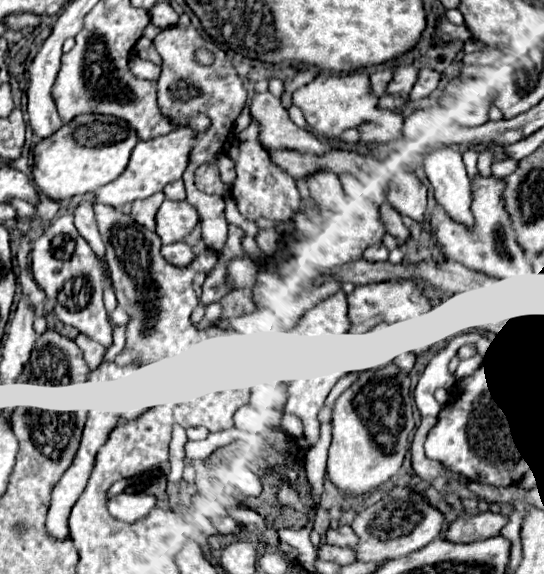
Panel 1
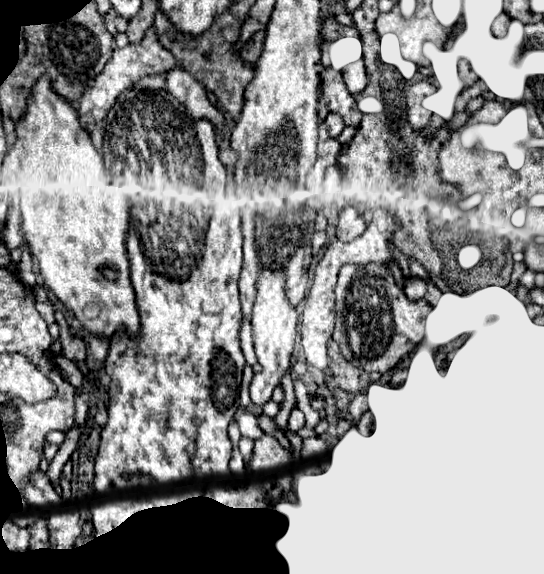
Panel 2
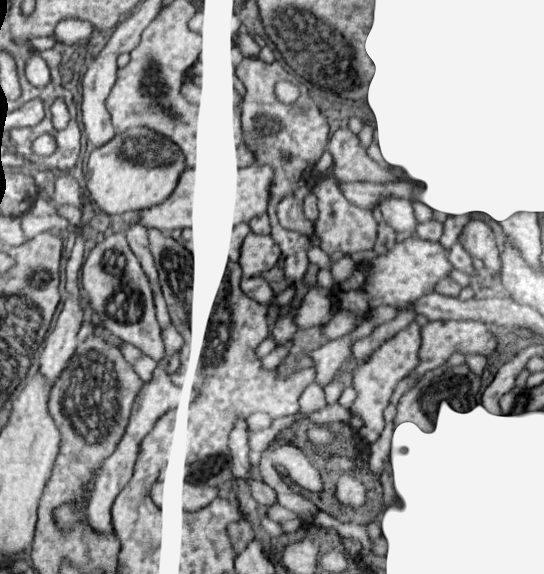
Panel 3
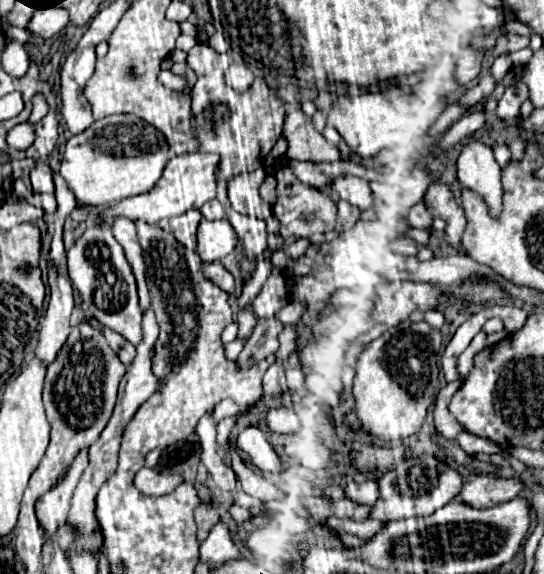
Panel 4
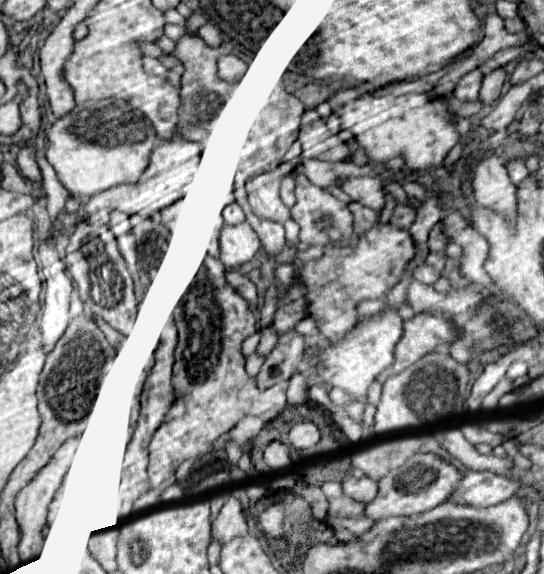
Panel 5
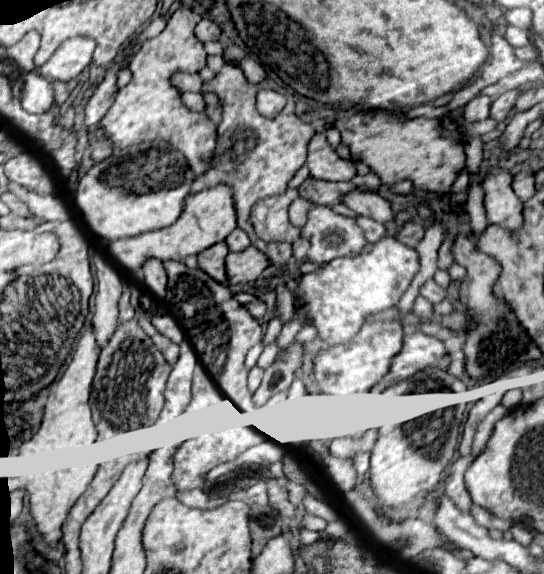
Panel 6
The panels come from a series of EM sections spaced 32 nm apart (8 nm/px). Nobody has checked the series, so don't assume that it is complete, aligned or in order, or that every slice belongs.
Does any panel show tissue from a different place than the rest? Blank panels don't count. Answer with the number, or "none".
2

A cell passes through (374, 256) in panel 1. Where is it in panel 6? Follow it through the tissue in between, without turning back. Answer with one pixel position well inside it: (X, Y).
(432, 292)

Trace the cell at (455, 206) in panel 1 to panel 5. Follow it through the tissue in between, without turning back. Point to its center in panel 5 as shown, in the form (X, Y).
(493, 188)

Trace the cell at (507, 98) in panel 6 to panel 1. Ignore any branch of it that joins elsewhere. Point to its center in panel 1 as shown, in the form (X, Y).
(429, 79)

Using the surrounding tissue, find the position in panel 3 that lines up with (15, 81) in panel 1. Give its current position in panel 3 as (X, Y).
(69, 91)

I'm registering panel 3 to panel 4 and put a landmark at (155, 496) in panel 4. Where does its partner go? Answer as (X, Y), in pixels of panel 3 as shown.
(187, 509)

